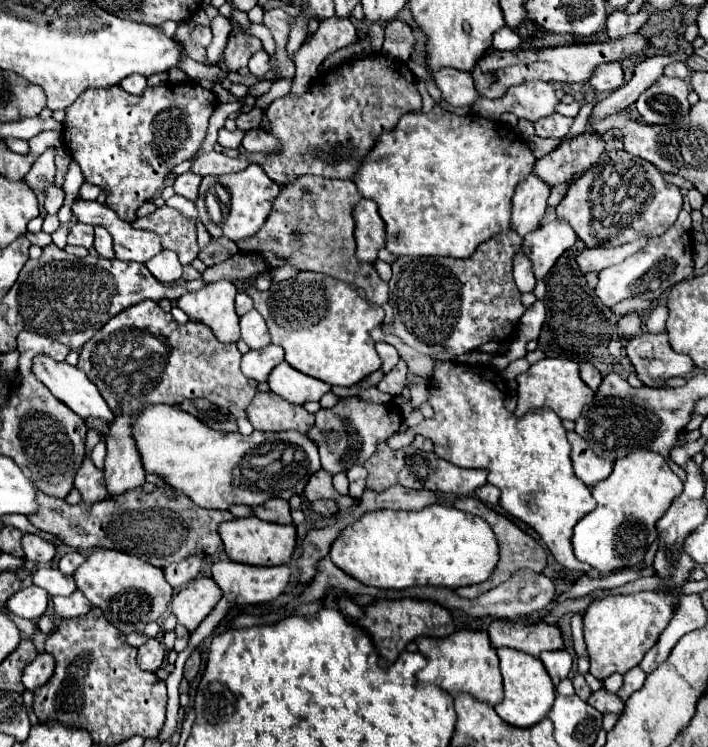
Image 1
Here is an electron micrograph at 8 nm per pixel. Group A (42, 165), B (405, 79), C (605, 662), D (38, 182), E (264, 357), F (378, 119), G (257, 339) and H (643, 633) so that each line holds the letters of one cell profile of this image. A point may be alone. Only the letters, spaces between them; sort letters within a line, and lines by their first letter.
A D
B F
C H
E
G

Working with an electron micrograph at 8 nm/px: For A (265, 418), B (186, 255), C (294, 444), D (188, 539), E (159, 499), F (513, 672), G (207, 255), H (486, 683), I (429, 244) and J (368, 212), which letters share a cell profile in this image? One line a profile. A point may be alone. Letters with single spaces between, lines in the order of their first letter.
A
B
C
D E
F
G
H
I
J

